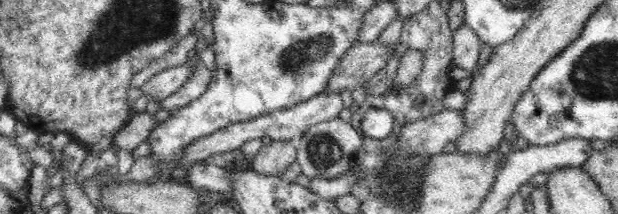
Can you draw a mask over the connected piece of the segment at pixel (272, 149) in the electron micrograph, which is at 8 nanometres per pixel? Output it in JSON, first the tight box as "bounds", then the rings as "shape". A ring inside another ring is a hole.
{"bounds":[250,140,297,177],"shape":[[[293,140],[272,141],[263,145],[253,157],[250,169],[255,172],[283,177],[291,163],[297,161],[297,142]]]}

